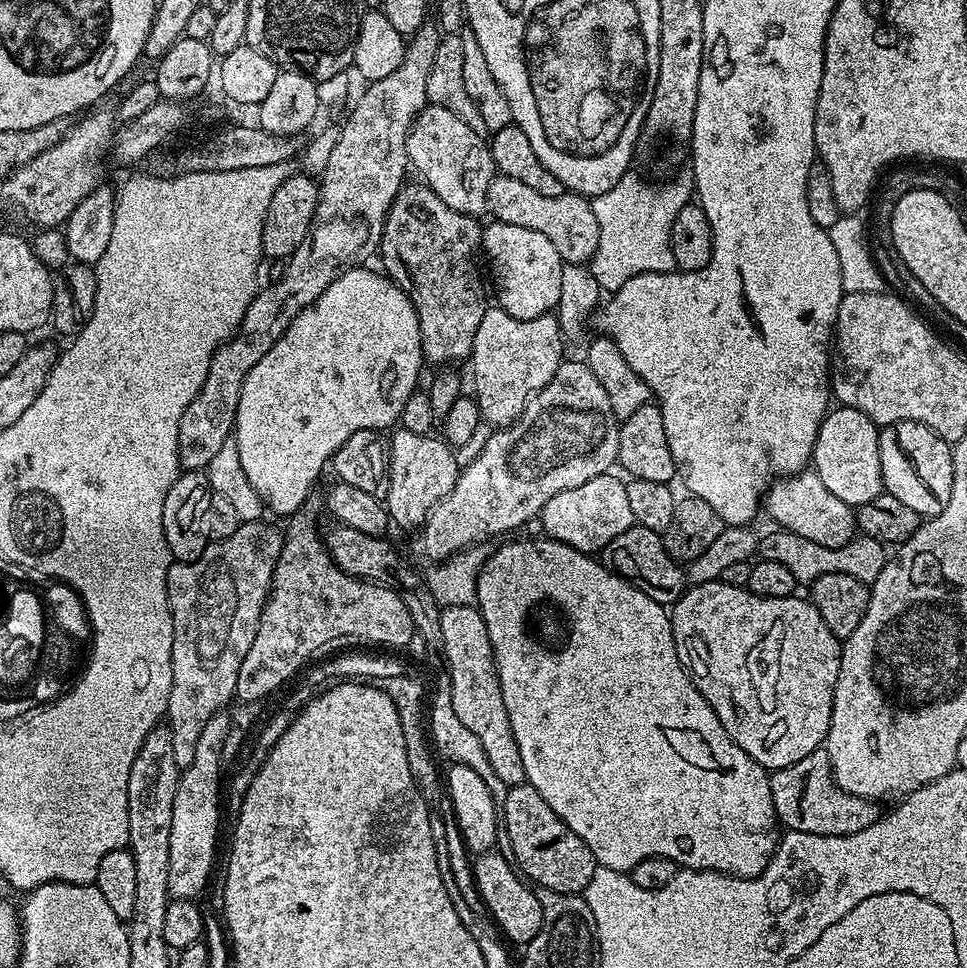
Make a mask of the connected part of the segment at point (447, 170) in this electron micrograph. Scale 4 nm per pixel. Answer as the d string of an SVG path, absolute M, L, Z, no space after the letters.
M428 104L416 116L416 121L412 123L412 129L406 138L406 150L408 151L408 163L413 169L420 171L419 179L428 185L450 210L458 210L467 216L483 217L488 212L488 191L490 182L497 176L496 164L492 161L492 149L486 143L485 137L481 133L470 130L458 114L450 114L437 104Z

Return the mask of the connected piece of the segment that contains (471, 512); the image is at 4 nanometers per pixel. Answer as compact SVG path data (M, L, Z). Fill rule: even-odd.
M583 359L561 360L554 378L550 378L541 392L533 395L518 419L513 424L497 427L489 435L482 454L478 454L474 462L461 467L458 482L454 482L450 494L428 513L426 523L419 529L420 537L412 544L413 550L431 562L443 562L455 552L488 542L484 540L491 536L512 532L531 520L533 523L554 494L605 475L611 469L608 467L617 463L619 441L620 424L614 410L610 410L610 398L600 379L588 369Z

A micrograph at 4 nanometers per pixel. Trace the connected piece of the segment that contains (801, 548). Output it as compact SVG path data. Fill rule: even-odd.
M787 530L772 531L776 532L768 532L759 537L759 559L786 566L786 570L790 570L790 574L794 574L794 578L804 586L811 585L822 574L850 574L859 580L871 582L878 578L878 574L882 574L890 559L890 552L885 544L863 534L857 535L849 544L827 548Z

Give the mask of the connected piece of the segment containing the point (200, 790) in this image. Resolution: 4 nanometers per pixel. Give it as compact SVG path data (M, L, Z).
M227 711L215 712L210 722L198 738L198 750L194 752L194 762L190 762L180 774L180 785L174 794L174 822L170 822L170 878L168 891L177 900L199 897L199 892L208 884L212 876L212 859L216 856L216 831L220 828L220 768L221 754L228 730Z

